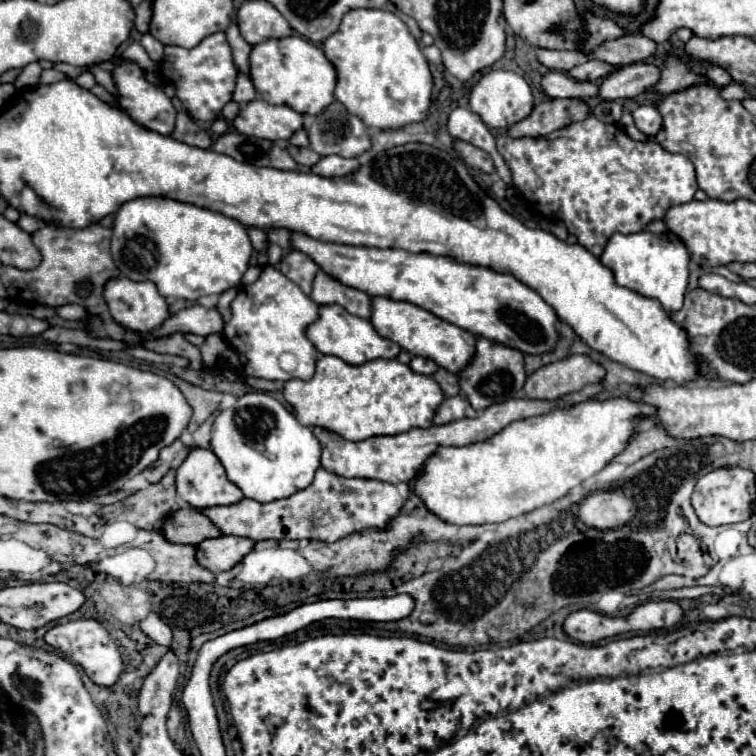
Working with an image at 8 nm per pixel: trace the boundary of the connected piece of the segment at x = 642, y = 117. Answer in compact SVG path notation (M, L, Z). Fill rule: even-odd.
M638 106L632 112L632 118L636 128L646 136L656 136L656 132L660 130L660 112L656 112L654 106Z

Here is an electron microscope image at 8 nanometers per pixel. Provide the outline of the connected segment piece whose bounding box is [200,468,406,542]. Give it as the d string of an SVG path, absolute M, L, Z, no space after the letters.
M324 468L316 470L312 484L288 498L274 502L256 502L250 498L242 498L242 502L230 506L212 506L200 510L208 516L214 526L226 536L244 536L254 542L258 540L320 540L320 542L336 542L354 532L376 528L386 530L390 520L394 520L402 506L404 498L396 490L394 484L366 478L344 478L336 476Z

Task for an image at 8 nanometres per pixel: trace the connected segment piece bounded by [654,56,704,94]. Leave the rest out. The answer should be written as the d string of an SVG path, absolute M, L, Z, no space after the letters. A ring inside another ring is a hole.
M674 56L674 58L668 58L666 64L662 66L662 78L654 86L654 90L660 94L670 94L670 92L684 90L684 88L688 88L700 80L704 80L704 78L692 74L688 70L686 62L682 62L678 56Z

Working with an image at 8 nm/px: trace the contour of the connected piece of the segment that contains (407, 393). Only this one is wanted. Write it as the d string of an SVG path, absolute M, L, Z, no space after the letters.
M320 356L316 362L314 376L310 380L292 378L284 386L284 398L294 408L294 414L300 424L304 426L322 426L338 436L360 442L372 436L386 436L386 434L400 434L410 428L430 428L436 408L442 404L444 394L440 386L434 382L432 376L416 374L406 364L398 360L370 360L360 366L346 364L336 356Z

